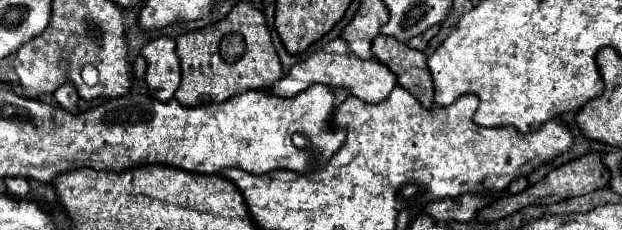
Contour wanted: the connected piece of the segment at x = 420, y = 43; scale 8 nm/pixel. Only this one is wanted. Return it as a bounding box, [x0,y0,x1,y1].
[407,27,439,51]

